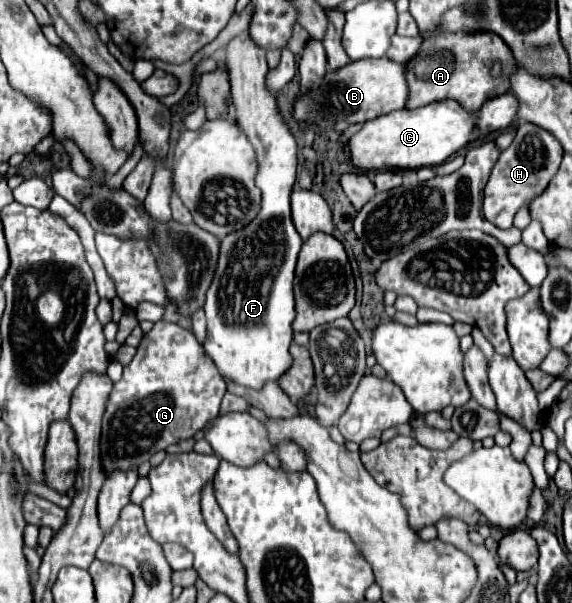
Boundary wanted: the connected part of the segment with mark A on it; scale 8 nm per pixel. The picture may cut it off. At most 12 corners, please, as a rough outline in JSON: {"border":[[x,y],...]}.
{"border":[[444,32],[406,66],[408,104],[452,98],[468,112],[508,92],[498,34]]}

